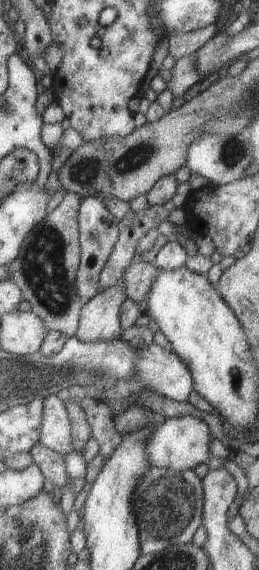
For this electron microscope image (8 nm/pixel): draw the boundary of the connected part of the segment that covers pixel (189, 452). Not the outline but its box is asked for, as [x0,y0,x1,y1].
[144,415,214,471]

